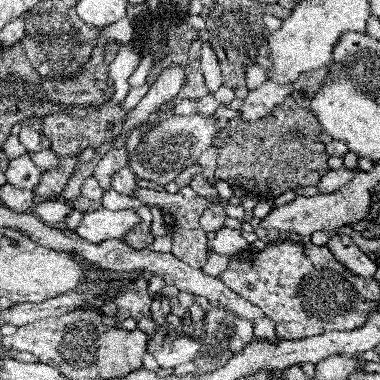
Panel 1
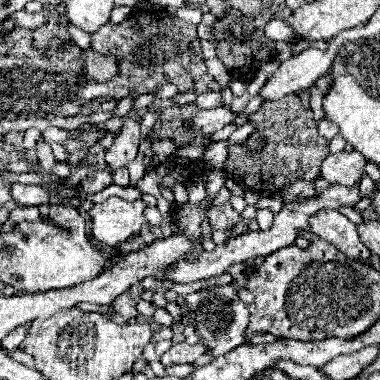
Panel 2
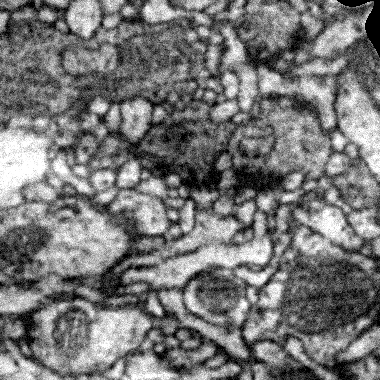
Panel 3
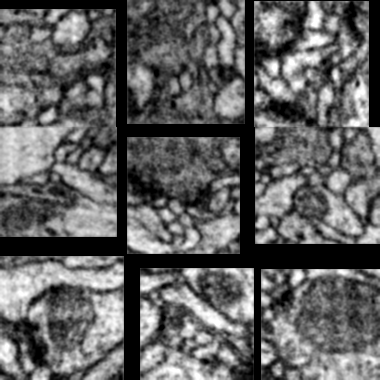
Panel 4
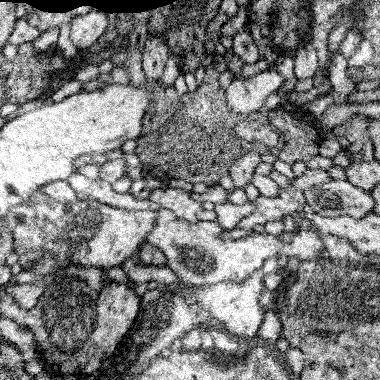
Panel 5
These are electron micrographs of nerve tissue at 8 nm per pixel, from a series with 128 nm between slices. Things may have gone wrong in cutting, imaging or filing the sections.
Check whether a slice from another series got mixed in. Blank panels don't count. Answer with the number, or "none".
none

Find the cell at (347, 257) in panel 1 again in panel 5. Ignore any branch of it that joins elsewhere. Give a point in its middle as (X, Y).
(342, 197)

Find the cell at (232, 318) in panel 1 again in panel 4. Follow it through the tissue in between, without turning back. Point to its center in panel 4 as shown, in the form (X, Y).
(236, 291)

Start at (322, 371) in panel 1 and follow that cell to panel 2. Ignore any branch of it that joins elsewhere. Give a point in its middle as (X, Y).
(344, 368)

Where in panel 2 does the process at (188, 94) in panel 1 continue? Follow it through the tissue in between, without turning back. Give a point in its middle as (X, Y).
(203, 83)

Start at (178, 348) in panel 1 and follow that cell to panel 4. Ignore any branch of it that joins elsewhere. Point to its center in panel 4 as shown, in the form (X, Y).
(228, 357)

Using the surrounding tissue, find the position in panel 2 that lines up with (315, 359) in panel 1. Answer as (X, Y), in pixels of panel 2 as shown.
(306, 365)

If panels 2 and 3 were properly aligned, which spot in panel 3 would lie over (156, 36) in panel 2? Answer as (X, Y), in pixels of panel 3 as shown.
(150, 43)

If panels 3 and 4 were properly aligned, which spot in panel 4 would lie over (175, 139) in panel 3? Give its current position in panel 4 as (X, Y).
(161, 149)

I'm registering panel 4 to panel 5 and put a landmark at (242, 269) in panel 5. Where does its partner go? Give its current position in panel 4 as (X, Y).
(247, 291)

